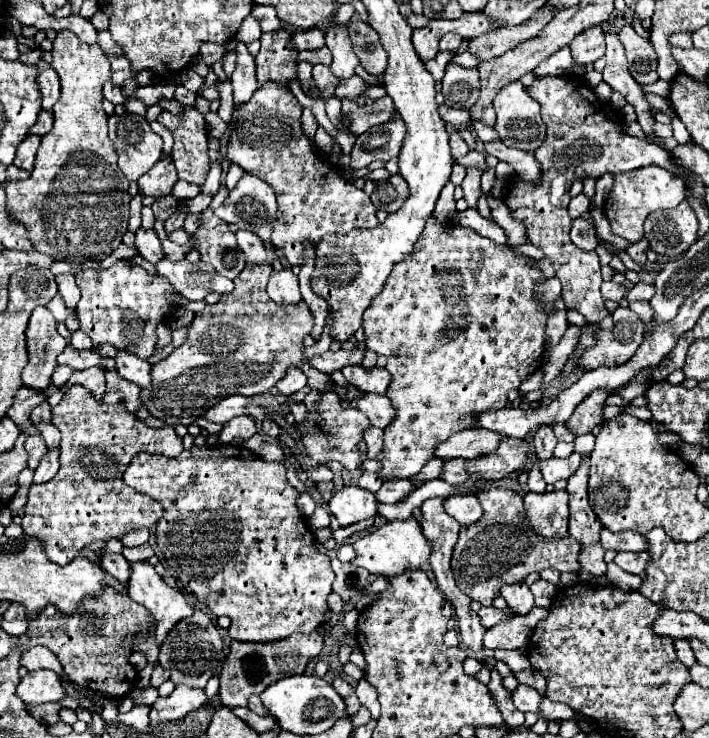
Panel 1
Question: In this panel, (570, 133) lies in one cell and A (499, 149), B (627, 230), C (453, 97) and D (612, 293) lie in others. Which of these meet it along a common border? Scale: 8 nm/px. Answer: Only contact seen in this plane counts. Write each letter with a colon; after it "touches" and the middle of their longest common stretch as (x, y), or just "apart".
A: touches (539, 171)
B: touches (651, 165)
C: apart
D: touches (600, 291)

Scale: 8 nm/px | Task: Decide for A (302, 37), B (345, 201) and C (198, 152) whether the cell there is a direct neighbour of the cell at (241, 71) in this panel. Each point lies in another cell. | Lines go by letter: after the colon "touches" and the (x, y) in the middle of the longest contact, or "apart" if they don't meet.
A: apart
B: touches (247, 101)
C: apart

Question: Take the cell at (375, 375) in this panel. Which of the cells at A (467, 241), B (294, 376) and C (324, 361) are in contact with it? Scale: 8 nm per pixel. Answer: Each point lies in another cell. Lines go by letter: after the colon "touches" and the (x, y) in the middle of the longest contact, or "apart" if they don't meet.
A: touches (391, 380)
B: apart
C: touches (350, 365)

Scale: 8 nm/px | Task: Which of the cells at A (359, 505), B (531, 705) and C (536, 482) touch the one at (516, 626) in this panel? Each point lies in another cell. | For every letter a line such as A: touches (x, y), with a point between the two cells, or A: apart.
A: apart
B: apart
C: apart

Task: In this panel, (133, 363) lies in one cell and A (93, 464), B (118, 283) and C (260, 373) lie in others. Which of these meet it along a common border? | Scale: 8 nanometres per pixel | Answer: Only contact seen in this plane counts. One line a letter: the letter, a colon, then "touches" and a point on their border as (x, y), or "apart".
A: apart
B: touches (133, 354)
C: touches (149, 378)

